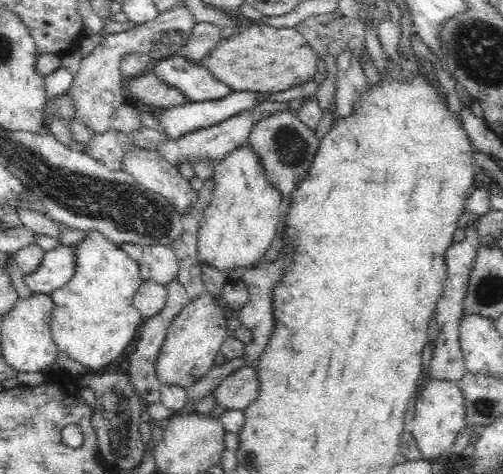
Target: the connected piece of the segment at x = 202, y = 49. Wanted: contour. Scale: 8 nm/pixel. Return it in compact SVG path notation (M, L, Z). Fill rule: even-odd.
M209 23L195 24L190 38L178 55L199 62L221 40L221 30L219 30L218 26Z

